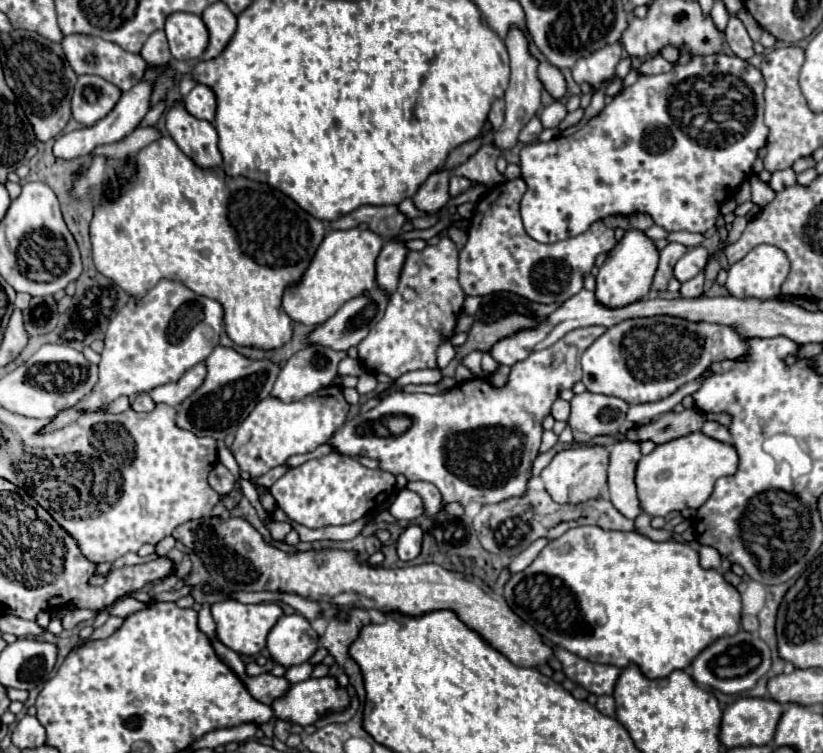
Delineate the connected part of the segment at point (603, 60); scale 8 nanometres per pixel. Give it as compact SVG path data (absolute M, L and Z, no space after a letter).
M613 44L593 52L589 58L581 58L581 62L573 66L573 80L577 84L589 82L591 86L601 86L613 76L613 70L621 60L621 52L621 44Z

